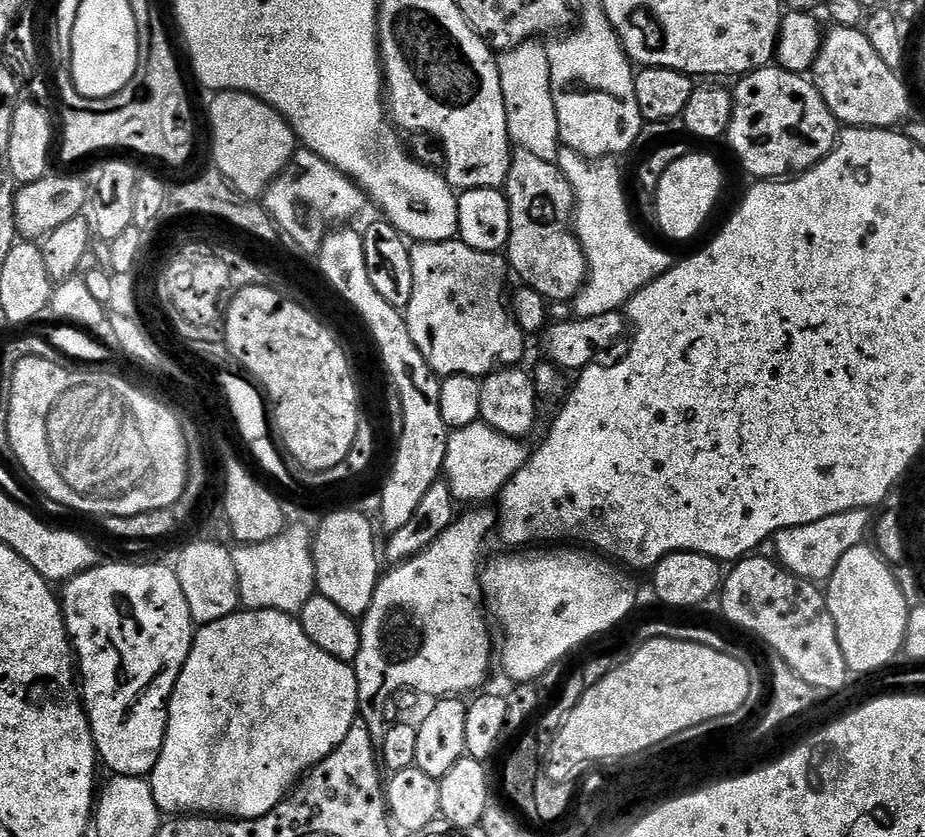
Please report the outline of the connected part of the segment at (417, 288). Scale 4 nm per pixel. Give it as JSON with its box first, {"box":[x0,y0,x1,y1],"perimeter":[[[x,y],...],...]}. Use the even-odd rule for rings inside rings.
{"box":[404,238,526,378],"perimeter":[[[453,238],[451,240],[443,240],[442,242],[430,242],[425,240],[423,242],[416,242],[411,245],[410,248],[410,266],[412,267],[412,273],[414,274],[414,290],[410,294],[410,302],[408,303],[407,309],[404,312],[404,321],[408,324],[408,329],[410,330],[410,338],[414,338],[414,346],[418,346],[418,350],[422,350],[422,358],[426,358],[426,362],[432,367],[433,372],[437,376],[443,378],[445,376],[453,376],[454,374],[466,374],[467,376],[474,376],[477,378],[483,378],[490,375],[492,372],[497,372],[500,368],[511,368],[513,366],[519,365],[521,363],[520,359],[524,356],[524,340],[526,340],[526,333],[516,325],[515,320],[512,318],[512,314],[509,305],[506,303],[506,296],[504,300],[504,283],[507,282],[508,276],[510,280],[510,269],[508,266],[508,261],[503,255],[497,254],[495,252],[483,252],[482,250],[474,250],[470,246],[466,246],[458,238]]]}

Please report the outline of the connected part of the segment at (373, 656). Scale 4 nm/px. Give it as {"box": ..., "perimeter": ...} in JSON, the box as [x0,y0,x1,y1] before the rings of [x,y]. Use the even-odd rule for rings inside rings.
{"box":[354,506,498,721],"perimeter":[[[488,506],[473,507],[463,516],[464,513],[453,520],[429,548],[402,564],[389,567],[376,584],[374,602],[370,602],[370,610],[366,610],[359,621],[360,649],[354,661],[361,721],[385,713],[386,700],[402,687],[409,687],[421,697],[460,698],[465,695],[463,692],[480,690],[475,688],[487,682],[492,664],[494,668],[493,625],[486,615],[486,601],[482,595],[482,561],[485,559],[484,543],[491,532],[493,535],[497,531],[498,516]]]}

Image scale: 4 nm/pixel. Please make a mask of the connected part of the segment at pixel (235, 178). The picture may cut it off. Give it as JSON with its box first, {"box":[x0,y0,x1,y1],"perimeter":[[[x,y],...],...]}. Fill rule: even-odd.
{"box":[208,92,296,201],"perimeter":[[[216,92],[213,97],[208,108],[208,120],[212,123],[215,171],[245,200],[259,201],[296,153],[296,133],[273,108],[247,92]]]}

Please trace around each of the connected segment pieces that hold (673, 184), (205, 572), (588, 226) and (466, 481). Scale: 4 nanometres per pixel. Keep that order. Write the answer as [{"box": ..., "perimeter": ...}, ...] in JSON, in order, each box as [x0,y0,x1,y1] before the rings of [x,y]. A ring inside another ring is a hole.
[{"box":[654,151,724,240],"perimeter":[[[689,151],[687,156],[678,158],[666,174],[658,182],[658,190],[654,194],[656,200],[656,220],[660,223],[660,228],[672,240],[688,240],[691,236],[696,236],[700,232],[700,227],[708,220],[708,215],[716,208],[716,203],[720,200],[720,191],[724,188],[724,172],[720,169],[720,164],[712,156],[707,156],[704,152]]]},{"box":[174,538,241,626],"perimeter":[[[203,538],[197,540],[197,544],[188,544],[181,550],[180,557],[177,558],[176,564],[174,563],[174,571],[182,586],[182,594],[186,594],[186,603],[190,606],[193,621],[197,625],[203,626],[230,616],[241,607],[240,587],[238,586],[238,574],[234,570],[231,551],[223,544],[212,544]]]},{"box":[554,147,674,319],"perimeter":[[[561,147],[554,161],[566,174],[574,201],[574,231],[588,263],[588,277],[576,299],[571,301],[575,319],[598,318],[598,314],[621,311],[638,290],[654,282],[672,267],[674,260],[660,248],[655,248],[632,225],[628,200],[624,197],[624,180],[612,158],[589,158]]]},{"box":[443,422,529,506],"perimeter":[[[477,422],[465,428],[455,429],[449,435],[446,446],[446,458],[444,459],[443,479],[447,480],[452,496],[457,502],[468,503],[468,506],[477,502],[488,502],[488,499],[499,497],[500,491],[508,485],[510,478],[522,470],[522,466],[528,461],[529,449],[524,449],[519,439],[515,436],[504,436],[496,432],[489,424]]]}]

